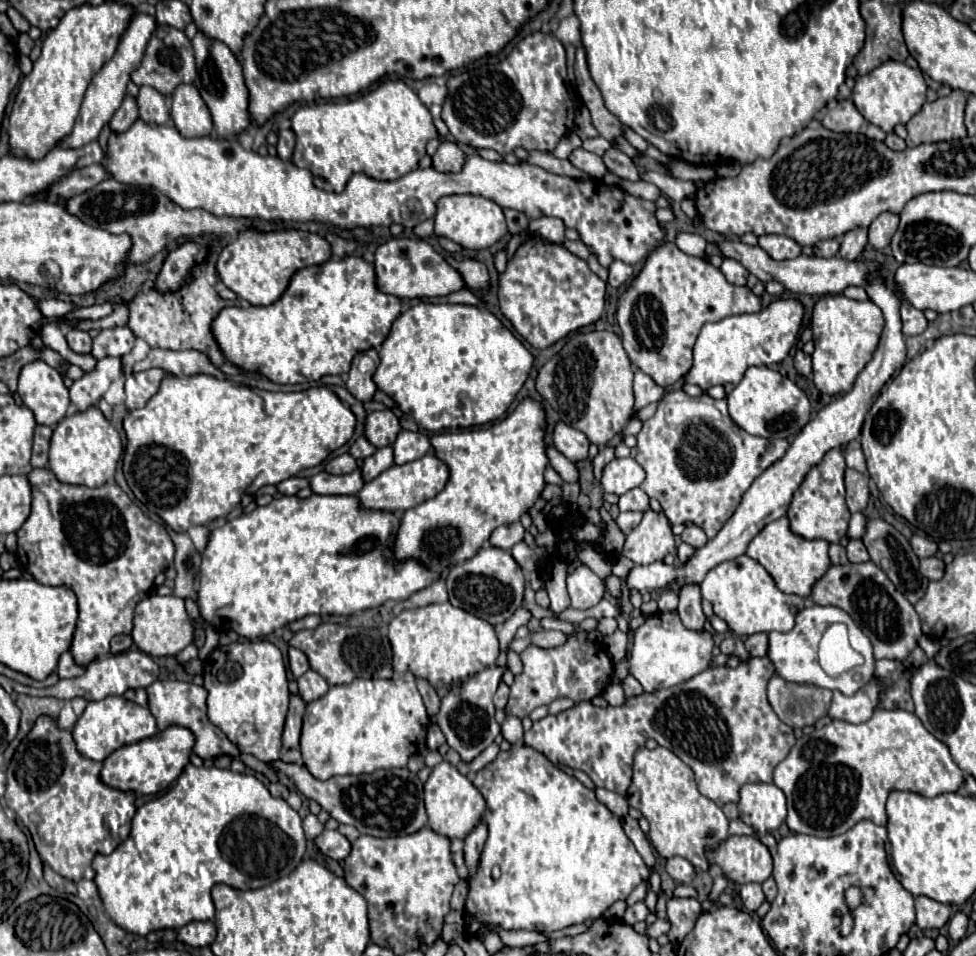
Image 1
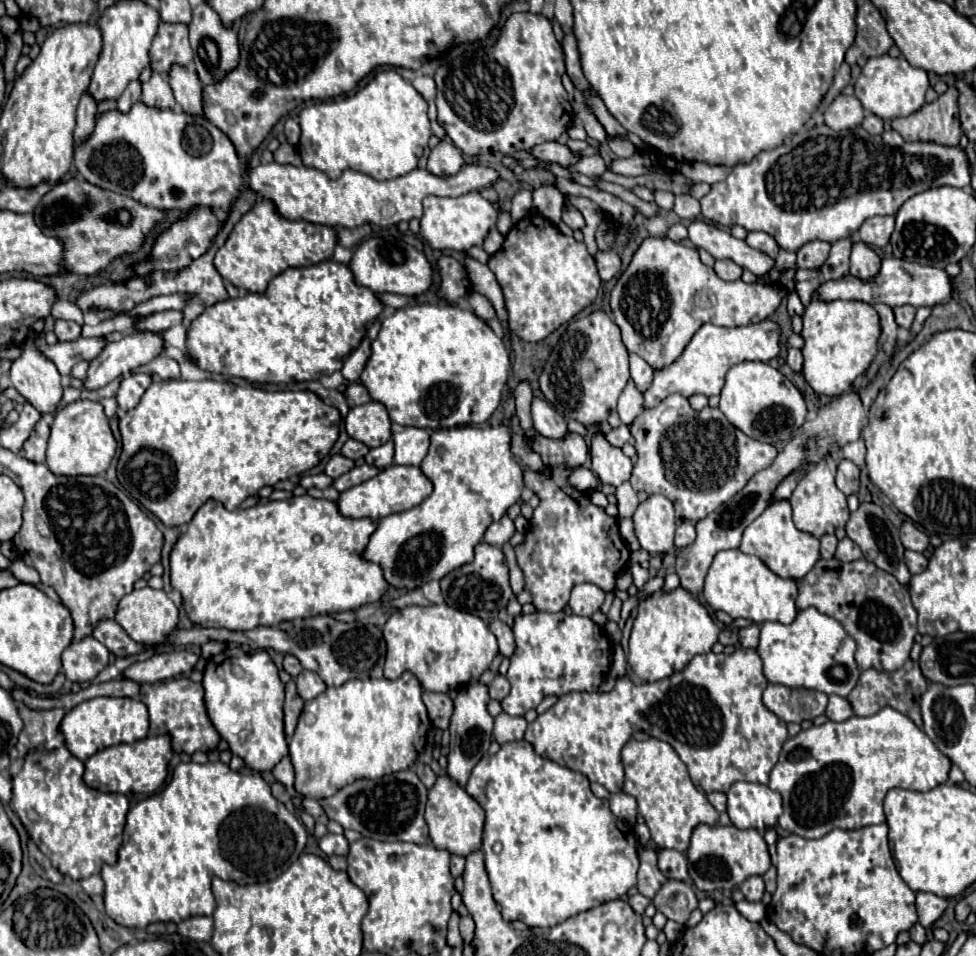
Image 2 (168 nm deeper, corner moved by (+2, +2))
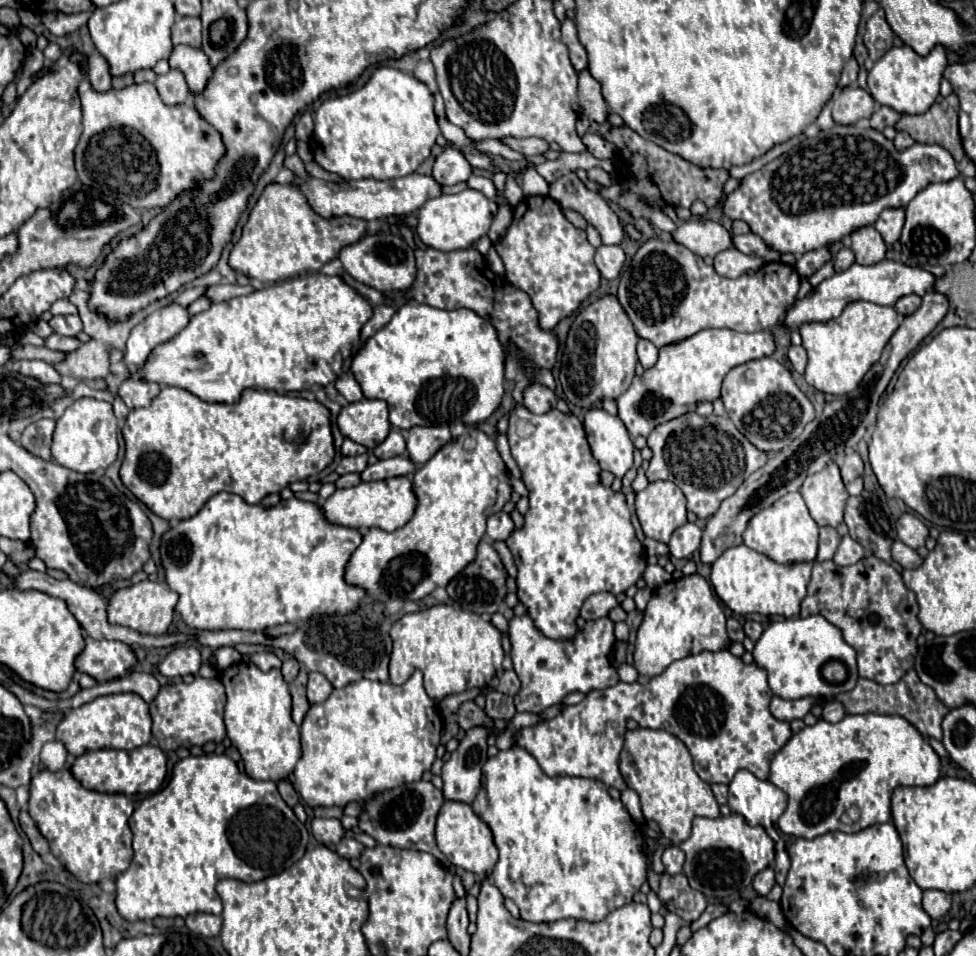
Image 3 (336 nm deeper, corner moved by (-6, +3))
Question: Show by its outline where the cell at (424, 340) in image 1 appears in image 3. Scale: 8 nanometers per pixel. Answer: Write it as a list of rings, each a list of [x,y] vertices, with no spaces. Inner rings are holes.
[[[410,302],[410,304],[404,304],[396,310],[396,314],[392,316],[392,320],[380,328],[366,344],[364,348],[354,356],[352,360],[352,372],[354,372],[354,378],[358,380],[358,384],[362,386],[362,392],[366,398],[380,398],[388,404],[388,410],[390,410],[390,424],[392,426],[398,426],[402,430],[408,430],[412,426],[424,426],[424,424],[436,424],[436,426],[468,426],[468,424],[480,424],[480,422],[486,422],[492,412],[500,406],[502,402],[502,396],[504,396],[504,362],[506,362],[506,350],[502,346],[502,342],[498,340],[498,332],[496,328],[484,320],[482,316],[478,316],[476,312],[472,310],[466,310],[466,308],[458,308],[458,310],[440,310],[440,308],[432,308],[428,304],[416,304],[416,302]]]

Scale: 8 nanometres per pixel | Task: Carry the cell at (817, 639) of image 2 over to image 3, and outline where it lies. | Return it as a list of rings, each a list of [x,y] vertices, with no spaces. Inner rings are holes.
[[[808,616],[808,618],[788,618],[780,622],[772,622],[766,626],[764,634],[754,646],[754,662],[768,672],[768,684],[774,694],[780,698],[796,700],[804,696],[816,698],[830,698],[842,692],[850,692],[858,682],[858,668],[856,668],[856,650],[842,640],[842,632],[830,624],[824,616]],[[838,662],[842,668],[840,678],[828,680],[824,676],[824,666]]]

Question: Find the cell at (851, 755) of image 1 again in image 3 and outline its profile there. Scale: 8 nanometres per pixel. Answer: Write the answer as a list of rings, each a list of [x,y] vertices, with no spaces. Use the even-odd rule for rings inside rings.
[[[870,712],[870,714],[856,714],[856,716],[850,716],[848,714],[842,722],[836,722],[836,724],[826,722],[826,720],[818,720],[814,726],[806,726],[804,730],[800,730],[798,734],[794,734],[788,740],[788,744],[772,760],[770,782],[788,794],[788,808],[780,816],[778,826],[780,826],[780,830],[784,834],[790,834],[790,836],[816,838],[816,836],[822,836],[822,834],[828,834],[828,832],[834,832],[834,830],[840,830],[840,832],[860,832],[860,830],[864,830],[868,826],[890,822],[890,796],[892,796],[892,790],[898,788],[898,786],[932,786],[932,784],[938,782],[940,770],[942,770],[940,756],[934,752],[934,748],[930,746],[928,738],[922,736],[916,730],[916,726],[912,726],[906,718],[902,718],[898,714],[874,714],[874,712]]]

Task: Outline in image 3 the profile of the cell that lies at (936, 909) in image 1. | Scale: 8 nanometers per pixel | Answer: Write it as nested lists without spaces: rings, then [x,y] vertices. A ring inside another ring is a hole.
[[[924,890],[922,900],[926,914],[934,920],[942,918],[952,906],[952,895],[940,890]]]

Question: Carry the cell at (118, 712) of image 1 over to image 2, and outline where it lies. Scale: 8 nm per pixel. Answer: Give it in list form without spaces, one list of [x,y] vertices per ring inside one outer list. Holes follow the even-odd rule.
[[[96,697],[70,709],[60,723],[68,751],[86,761],[96,751],[118,743],[136,743],[148,735],[148,709],[142,701],[130,697]]]

